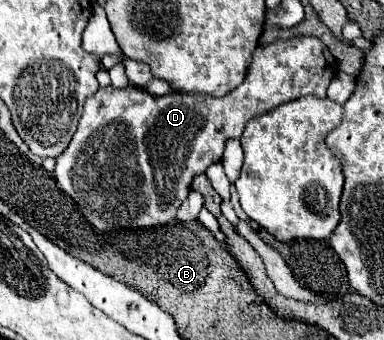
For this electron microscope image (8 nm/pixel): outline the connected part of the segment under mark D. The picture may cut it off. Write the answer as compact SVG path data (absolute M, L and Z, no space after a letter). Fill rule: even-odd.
M291 38L275 40L273 44L265 46L265 50L259 46L259 50L253 52L253 64L249 68L247 80L221 98L183 92L153 96L147 90L135 86L99 88L95 96L85 102L85 110L69 148L57 158L55 180L59 188L73 198L79 212L98 230L110 232L171 224L177 220L181 202L191 192L193 176L203 174L207 166L221 160L225 142L229 138L239 140L247 120L303 96L313 94L317 98L325 98L335 68L335 58L321 40Z

